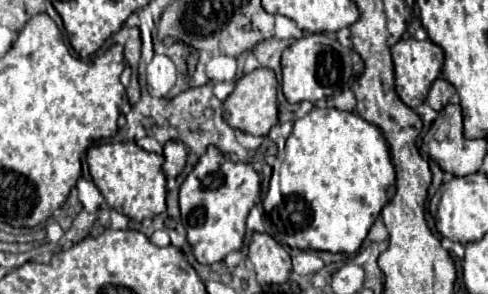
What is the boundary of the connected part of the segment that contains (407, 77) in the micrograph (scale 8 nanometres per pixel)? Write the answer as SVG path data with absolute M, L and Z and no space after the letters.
M402 38L392 46L392 58L394 58L394 72L396 72L396 92L402 98L402 102L410 108L418 108L426 96L428 90L432 86L432 82L438 78L440 68L442 68L442 60L444 60L444 52L438 44L434 44L432 40L416 40L416 38Z

